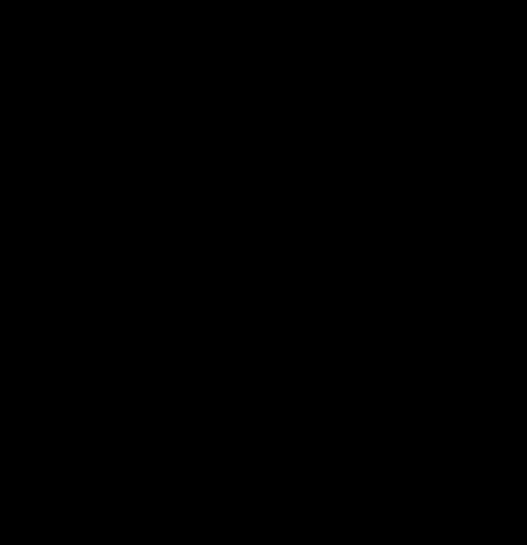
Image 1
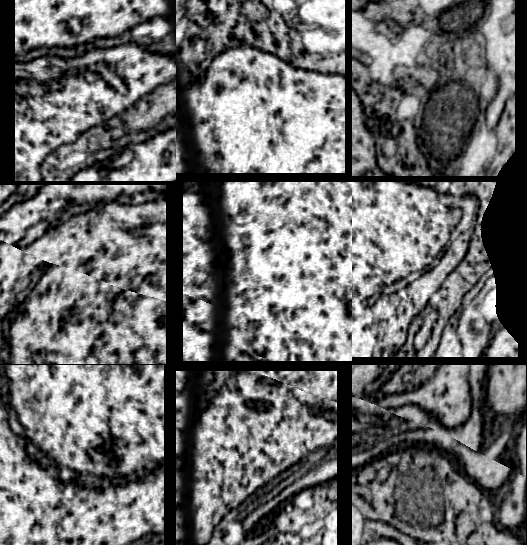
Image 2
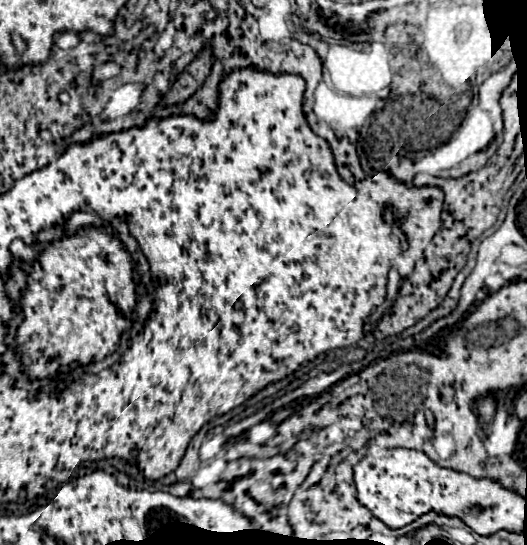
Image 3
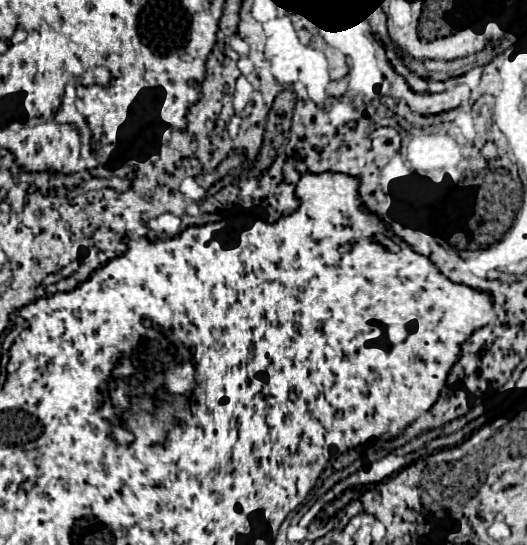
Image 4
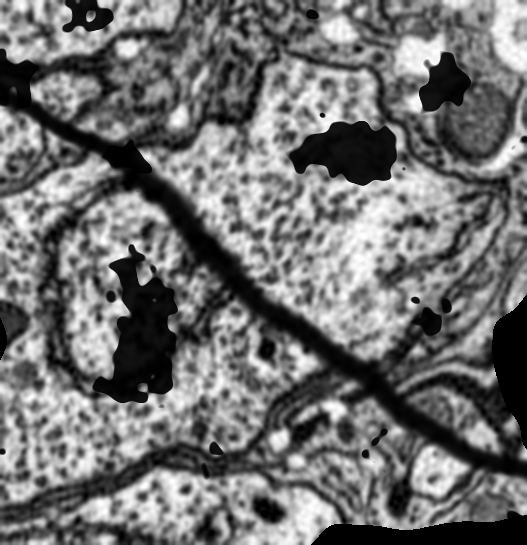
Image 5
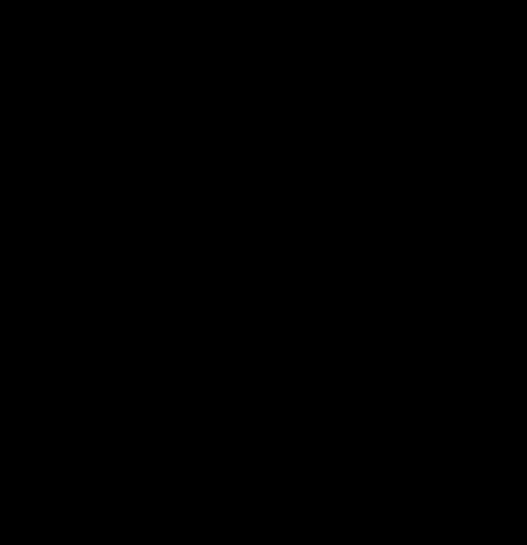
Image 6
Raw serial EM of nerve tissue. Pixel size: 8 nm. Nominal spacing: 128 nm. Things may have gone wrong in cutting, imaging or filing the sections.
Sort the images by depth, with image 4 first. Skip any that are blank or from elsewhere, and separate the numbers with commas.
4, 3, 5, 2

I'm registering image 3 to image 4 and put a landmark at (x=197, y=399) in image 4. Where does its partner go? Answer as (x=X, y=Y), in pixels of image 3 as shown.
(x=123, y=309)

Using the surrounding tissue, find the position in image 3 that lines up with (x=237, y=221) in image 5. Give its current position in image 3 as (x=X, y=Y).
(x=182, y=196)

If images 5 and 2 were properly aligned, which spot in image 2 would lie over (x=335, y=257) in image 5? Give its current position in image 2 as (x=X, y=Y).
(x=332, y=283)

